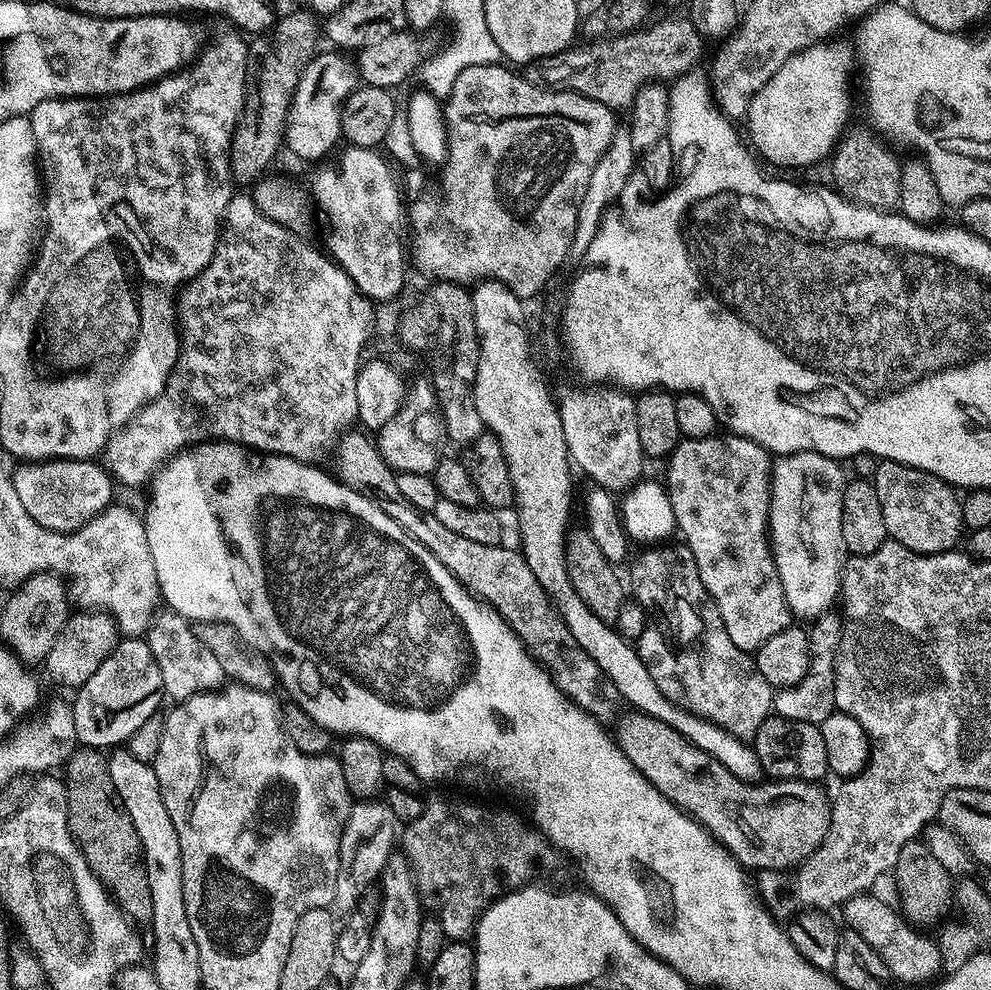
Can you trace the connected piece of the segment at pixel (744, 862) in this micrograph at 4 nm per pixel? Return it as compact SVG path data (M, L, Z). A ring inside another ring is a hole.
M635 710L627 714L619 719L620 726L614 732L624 756L674 807L697 820L745 869L792 870L816 853L832 817L829 793L827 796L819 783L777 779L768 782L772 784L742 782L718 758L698 750L666 722Z

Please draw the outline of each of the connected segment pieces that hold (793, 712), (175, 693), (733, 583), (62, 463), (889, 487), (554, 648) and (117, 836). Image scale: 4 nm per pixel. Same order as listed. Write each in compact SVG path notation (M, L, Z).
M832 610L823 612L821 616L811 621L812 628L807 629L812 655L808 669L800 682L789 688L781 688L773 695L772 706L775 715L790 718L794 722L820 725L829 714L837 711L834 698L834 666L836 665L836 647L840 641L840 621L841 617Z
M157 611L152 617L152 625L148 627L146 639L150 654L154 654L154 662L158 662L158 670L162 670L165 697L173 696L173 701L179 702L199 692L211 691L225 681L218 658L214 658L214 653L196 637L195 627L177 612Z
M717 434L693 440L681 439L672 455L667 457L668 473L662 476L670 498L670 510L674 510L679 539L688 547L690 554L694 554L702 586L706 586L710 598L718 606L726 634L730 634L730 642L749 654L755 653L766 638L774 638L778 630L789 627L794 620L778 578L772 557L772 541L768 535L773 463L773 457L765 448L758 446L758 442L745 436Z
M52 460L24 462L17 472L11 473L18 499L26 506L26 514L51 532L77 532L84 524L105 512L113 503L113 477L103 463L92 460Z
M881 459L871 481L874 490L878 490L878 503L882 505L882 519L886 522L889 540L896 540L906 546L906 550L927 556L953 551L959 545L956 544L959 540L961 543L966 528L961 512L962 500L945 480L908 464Z
M356 431L346 432L338 445L340 483L370 498L378 510L390 514L406 534L414 537L423 548L430 550L430 554L434 554L434 558L438 558L438 562L442 562L442 566L446 566L467 592L488 604L512 628L532 659L543 665L563 696L599 720L601 725L608 726L612 719L615 721L621 715L622 701L614 682L610 682L610 678L602 674L598 662L594 662L594 658L574 642L574 634L570 634L553 601L540 588L530 566L526 566L523 552L515 547L504 548L503 543L482 546L480 542L470 542L470 538L461 538L454 534L454 530L442 526L434 513L420 512L410 506L410 502L406 502L399 493L396 473L384 461L380 449L363 436L363 431Z
M77 747L63 765L62 779L68 791L68 832L90 870L125 917L136 919L144 926L151 925L150 882L146 878L138 830L134 830L134 822L130 822L122 798L118 798L118 790L114 790L108 756L95 748Z

